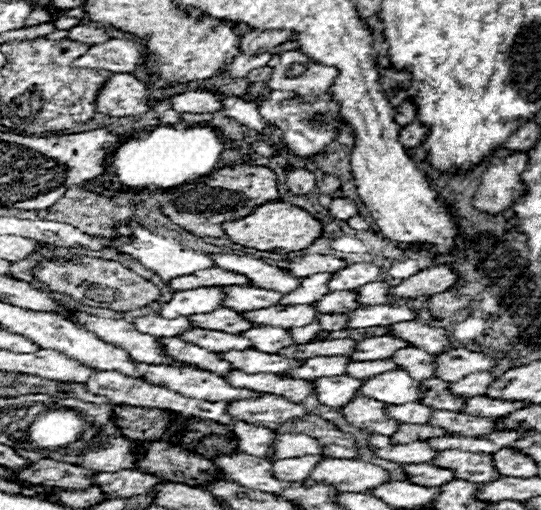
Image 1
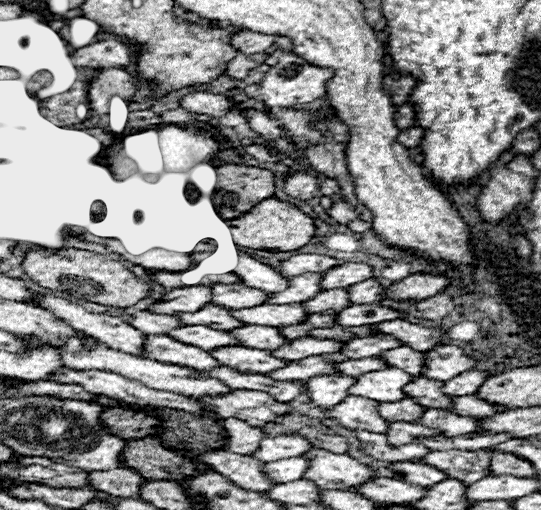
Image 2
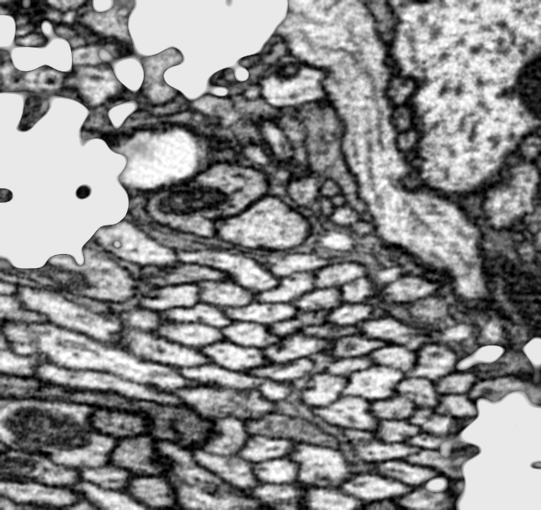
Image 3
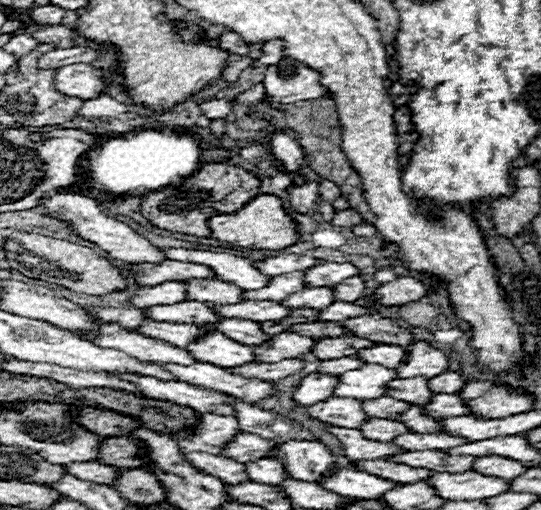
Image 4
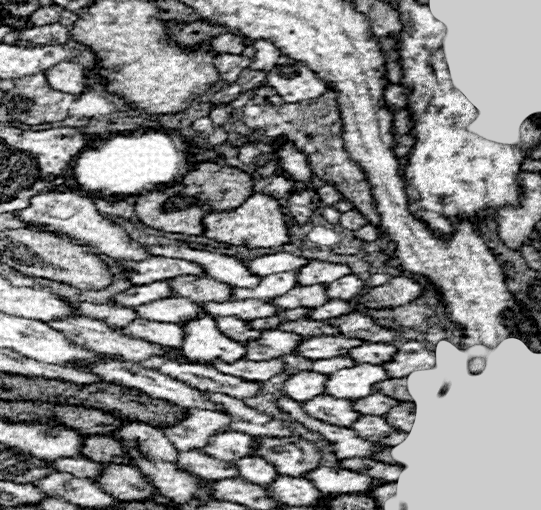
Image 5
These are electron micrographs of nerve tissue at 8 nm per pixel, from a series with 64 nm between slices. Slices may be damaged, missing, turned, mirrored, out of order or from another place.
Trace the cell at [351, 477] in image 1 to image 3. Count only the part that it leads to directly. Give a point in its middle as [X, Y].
[322, 467]

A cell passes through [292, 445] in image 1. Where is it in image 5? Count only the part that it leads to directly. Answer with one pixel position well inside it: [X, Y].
[229, 447]

